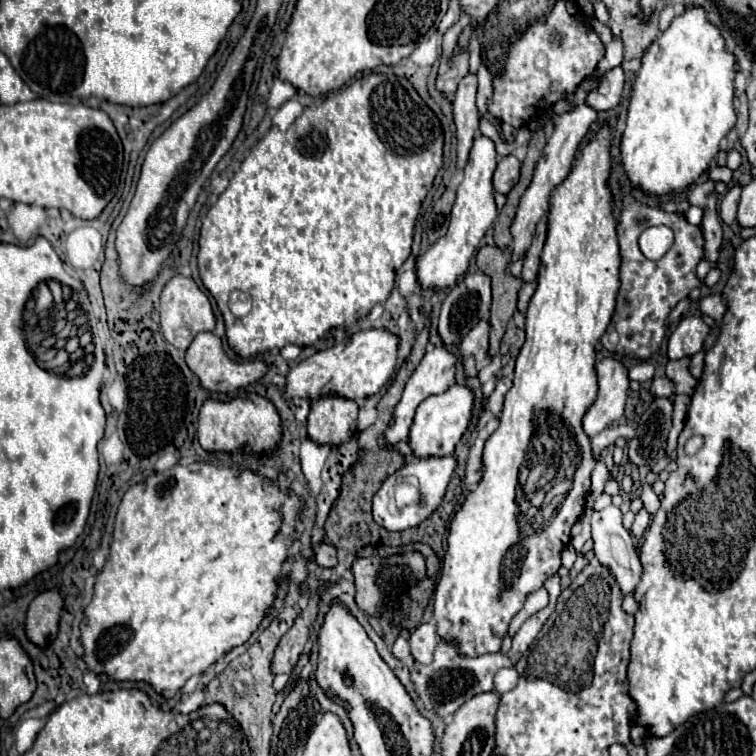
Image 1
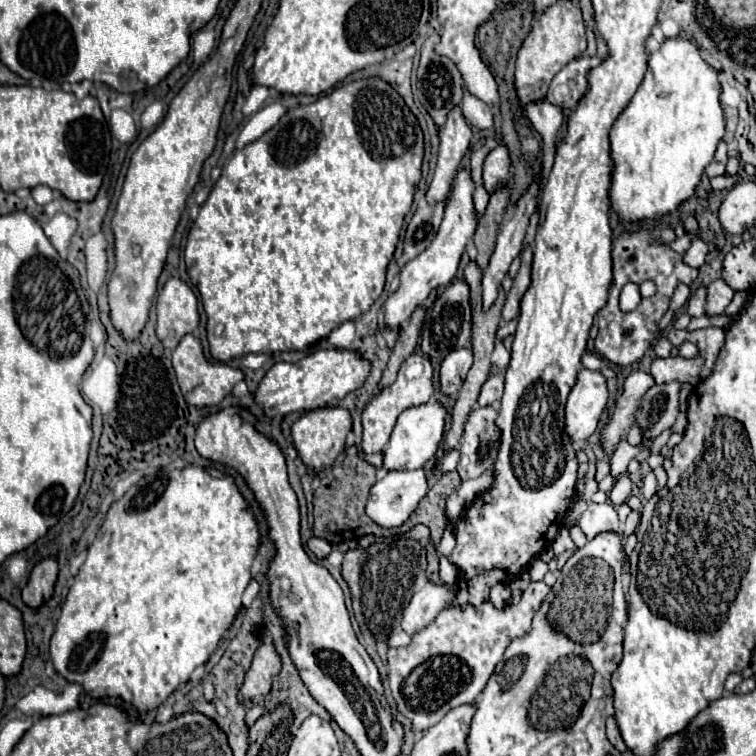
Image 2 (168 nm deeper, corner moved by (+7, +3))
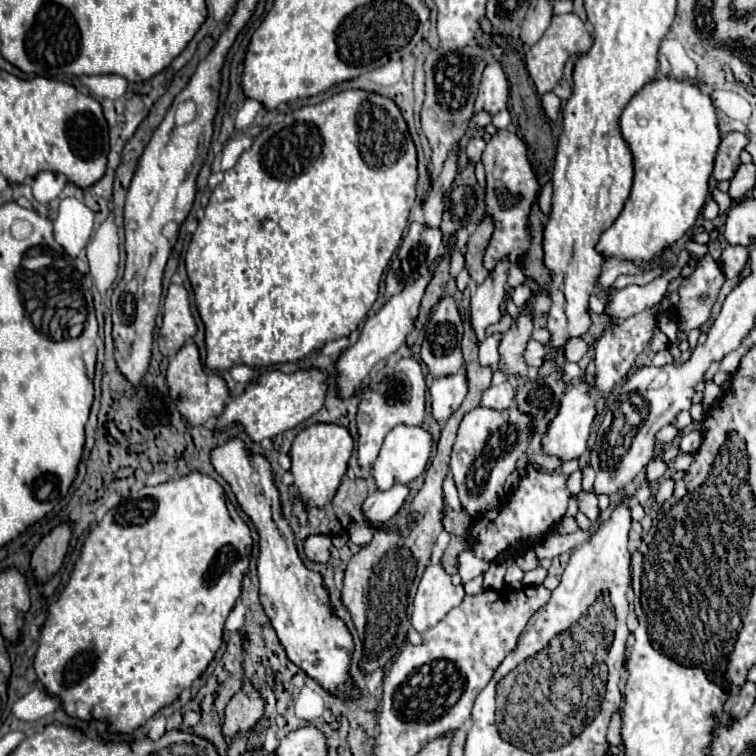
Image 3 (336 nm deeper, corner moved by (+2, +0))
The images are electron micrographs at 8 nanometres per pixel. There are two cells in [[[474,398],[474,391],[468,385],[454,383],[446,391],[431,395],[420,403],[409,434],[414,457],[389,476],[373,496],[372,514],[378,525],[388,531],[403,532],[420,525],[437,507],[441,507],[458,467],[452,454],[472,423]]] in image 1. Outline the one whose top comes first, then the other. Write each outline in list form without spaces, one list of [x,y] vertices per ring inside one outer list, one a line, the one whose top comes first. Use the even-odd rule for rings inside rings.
[[[454,383],[446,391],[431,395],[420,403],[409,434],[409,443],[414,456],[433,457],[452,455],[472,423],[474,413],[474,391],[468,385]]]
[[[454,455],[419,457],[409,459],[402,468],[388,477],[373,496],[372,514],[376,523],[388,531],[403,532],[416,527],[441,507],[447,487],[455,476],[458,461]]]

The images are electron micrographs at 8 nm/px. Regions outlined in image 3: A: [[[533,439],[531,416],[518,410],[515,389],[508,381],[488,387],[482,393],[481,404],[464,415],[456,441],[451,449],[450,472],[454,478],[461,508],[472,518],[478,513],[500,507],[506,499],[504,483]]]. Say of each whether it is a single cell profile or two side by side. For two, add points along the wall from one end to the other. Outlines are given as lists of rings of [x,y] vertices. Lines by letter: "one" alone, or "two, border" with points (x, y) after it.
A: two, border (480, 404), (498, 410), (506, 408), (512, 403), (514, 404)

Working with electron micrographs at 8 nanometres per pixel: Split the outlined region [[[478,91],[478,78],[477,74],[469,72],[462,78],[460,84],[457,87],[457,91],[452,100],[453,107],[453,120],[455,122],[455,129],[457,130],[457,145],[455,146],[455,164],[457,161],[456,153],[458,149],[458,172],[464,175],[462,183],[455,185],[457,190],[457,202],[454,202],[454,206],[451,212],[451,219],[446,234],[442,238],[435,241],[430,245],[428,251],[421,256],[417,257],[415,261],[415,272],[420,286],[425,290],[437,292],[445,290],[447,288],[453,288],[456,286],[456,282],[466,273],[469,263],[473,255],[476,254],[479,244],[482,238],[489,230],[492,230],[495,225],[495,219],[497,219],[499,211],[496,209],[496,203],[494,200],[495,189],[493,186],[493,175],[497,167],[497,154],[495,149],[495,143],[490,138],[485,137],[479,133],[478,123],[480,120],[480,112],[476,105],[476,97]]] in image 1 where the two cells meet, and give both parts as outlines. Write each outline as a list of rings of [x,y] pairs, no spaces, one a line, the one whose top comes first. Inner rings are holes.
[[[469,72],[462,78],[457,87],[457,91],[452,100],[453,120],[457,130],[457,145],[455,146],[455,164],[457,161],[456,153],[458,149],[458,172],[462,172],[468,161],[469,151],[472,148],[474,136],[479,133],[478,123],[480,112],[476,105],[478,91],[477,74]]]
[[[477,133],[477,135],[474,136],[472,148],[470,148],[466,166],[461,172],[461,175],[464,175],[464,179],[462,179],[460,185],[455,185],[457,190],[457,202],[454,202],[452,208],[448,230],[442,238],[431,244],[428,251],[418,256],[417,261],[415,261],[417,281],[419,281],[423,289],[437,292],[447,288],[453,288],[453,286],[456,286],[456,282],[460,280],[463,275],[467,274],[466,271],[471,258],[476,254],[479,244],[486,232],[492,230],[493,225],[495,225],[495,219],[497,219],[499,213],[496,209],[496,203],[494,203],[495,189],[493,186],[493,175],[497,167],[497,160],[495,143],[493,143],[490,138]]]

